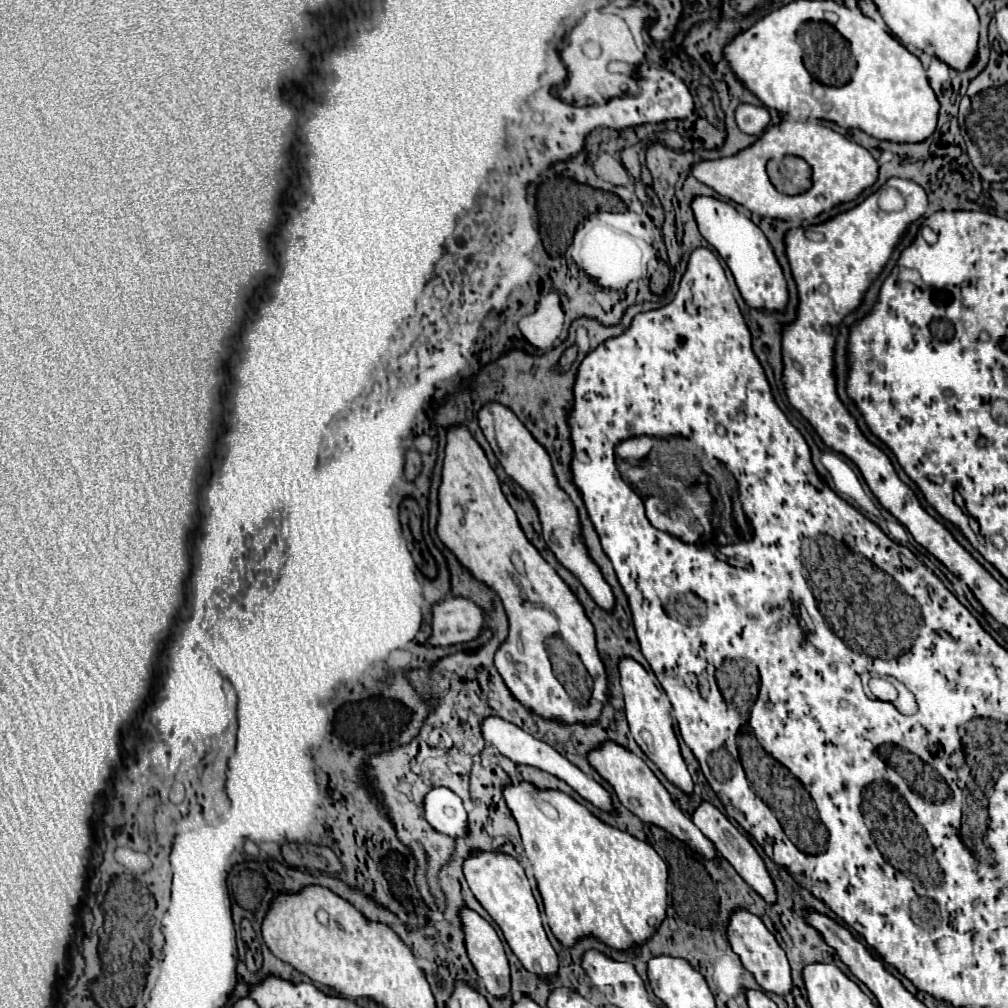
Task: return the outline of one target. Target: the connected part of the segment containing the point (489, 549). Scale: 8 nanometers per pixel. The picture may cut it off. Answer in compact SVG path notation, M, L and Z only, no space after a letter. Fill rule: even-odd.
M466 426L450 428L446 444L446 460L440 486L440 518L438 536L456 554L474 578L486 582L504 602L510 634L496 652L496 668L512 692L512 696L530 712L546 720L562 724L596 724L608 696L608 678L604 662L596 648L596 632L588 620L584 606L556 574L556 570L540 556L540 552L524 536L518 518L500 490L500 482L484 450L470 436ZM560 636L582 660L594 680L592 700L586 708L576 706L564 686L556 680L546 650L546 640Z

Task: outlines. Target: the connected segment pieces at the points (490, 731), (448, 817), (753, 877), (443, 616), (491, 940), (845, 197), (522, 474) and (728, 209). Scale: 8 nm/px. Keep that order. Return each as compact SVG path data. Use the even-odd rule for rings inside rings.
M488 718L484 720L484 726L482 726L482 732L484 732L484 738L488 744L496 746L500 750L500 754L504 754L506 758L510 758L512 762L516 764L526 764L526 766L534 766L542 772L548 772L560 780L564 780L574 792L578 792L584 800L588 800L590 804L594 804L596 808L604 810L604 812L610 812L610 814L618 814L616 808L612 806L612 796L608 790L604 790L596 780L588 778L578 766L574 766L572 762L568 762L564 756L560 756L552 746L544 744L542 740L536 740L534 736L530 736L528 732L516 728L514 724L508 724L506 720L500 720L500 718Z
M434 788L428 792L424 812L434 830L452 838L464 838L468 834L468 814L462 800L452 790Z
M702 802L702 804L696 808L696 812L694 812L694 816L692 816L692 822L704 832L704 836L708 836L708 838L716 844L718 852L736 868L736 872L738 872L768 904L776 904L776 900L778 900L778 896L776 896L776 886L774 886L774 882L772 882L772 878L770 878L770 874L768 874L768 870L766 870L766 866L764 866L764 860L760 858L760 854L756 852L756 848L750 844L750 840L748 840L746 836L742 836L718 808L714 808L714 806L708 804L708 802Z
M446 598L440 604L434 606L434 620L432 620L432 636L430 644L434 646L452 646L452 644L462 644L474 640L484 628L484 610L474 604L468 598Z
M464 908L460 916L466 934L468 956L478 976L492 996L504 998L510 992L510 964L496 930L474 910Z
M786 120L778 126L768 126L766 132L758 138L758 142L752 144L752 148L744 148L732 158L706 160L696 164L692 168L692 176L702 184L710 186L712 190L716 190L720 196L736 204L742 204L752 214L796 222L796 220L812 220L828 208L856 200L866 188L870 188L878 180L878 162L866 148L858 146L856 142L850 142L842 134L830 130L828 126L822 126L818 120L806 120L806 122ZM776 156L804 158L814 172L812 188L798 196L786 196L778 192L770 184L766 174L768 160Z
M486 404L480 410L478 422L480 422L480 428L482 428L486 440L490 442L496 458L504 466L506 474L510 478L514 478L514 482L528 492L528 496L530 496L530 500L532 500L532 504L534 504L534 508L536 508L536 512L540 516L542 536L544 536L548 548L552 550L552 554L556 556L556 560L582 582L582 586L588 590L592 600L604 612L612 614L616 598L612 594L610 584L604 580L598 564L588 554L588 548L586 548L584 538L582 538L582 526L580 526L580 518L578 518L578 508L574 506L570 496L560 488L548 452L534 440L534 436L524 428L524 424L520 424L516 414L510 408L506 408L506 406Z
M698 196L692 202L692 210L698 222L700 234L718 250L722 260L728 264L746 304L756 310L786 312L788 284L786 284L782 266L776 260L774 250L768 238L762 234L762 230L750 218L740 214L734 206L710 196Z

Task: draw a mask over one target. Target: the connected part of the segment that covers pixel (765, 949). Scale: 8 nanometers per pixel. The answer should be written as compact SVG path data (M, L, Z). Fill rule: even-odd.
M744 910L734 912L728 924L728 940L732 944L732 950L740 956L742 966L756 978L756 982L760 984L760 988L764 988L764 992L786 996L792 990L792 974L790 974L788 958L760 918Z

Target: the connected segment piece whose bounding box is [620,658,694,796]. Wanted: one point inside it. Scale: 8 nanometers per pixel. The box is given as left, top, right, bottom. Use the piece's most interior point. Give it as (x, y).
(648, 711)

